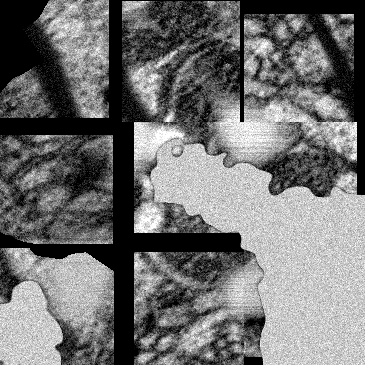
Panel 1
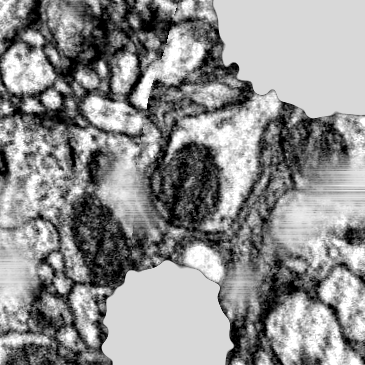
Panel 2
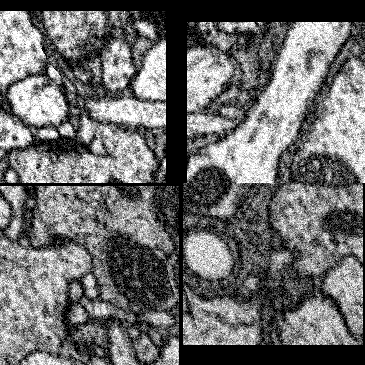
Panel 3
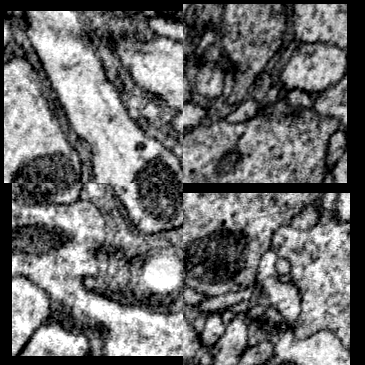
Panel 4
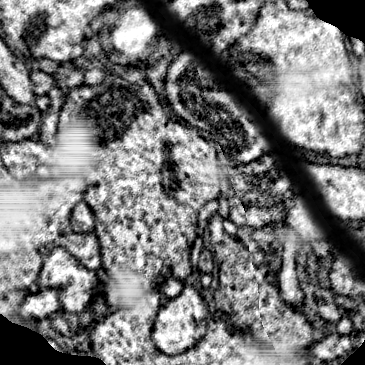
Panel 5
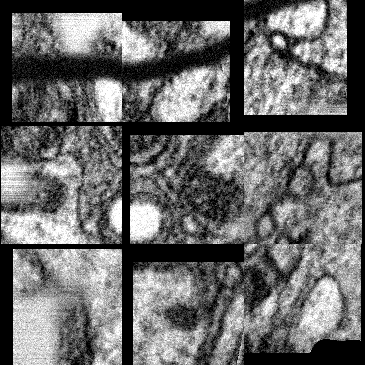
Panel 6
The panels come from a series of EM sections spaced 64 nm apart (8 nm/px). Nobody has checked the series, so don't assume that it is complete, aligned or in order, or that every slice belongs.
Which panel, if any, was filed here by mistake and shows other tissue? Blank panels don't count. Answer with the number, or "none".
none

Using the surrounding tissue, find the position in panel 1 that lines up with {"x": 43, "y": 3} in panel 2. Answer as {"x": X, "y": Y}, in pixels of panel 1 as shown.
{"x": 13, "y": 184}

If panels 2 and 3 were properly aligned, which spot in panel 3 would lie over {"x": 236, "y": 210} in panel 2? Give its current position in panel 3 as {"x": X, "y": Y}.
{"x": 241, "y": 200}

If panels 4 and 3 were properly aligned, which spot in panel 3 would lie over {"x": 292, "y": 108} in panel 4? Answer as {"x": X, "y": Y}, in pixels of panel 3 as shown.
{"x": 55, "y": 142}

